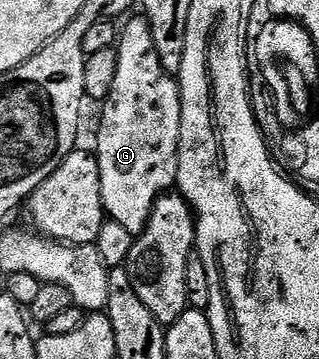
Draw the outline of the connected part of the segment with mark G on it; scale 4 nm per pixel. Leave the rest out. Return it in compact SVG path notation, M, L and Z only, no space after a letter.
M130 16L120 30L117 44L119 71L115 71L115 83L111 83L111 95L100 106L101 126L97 129L97 162L103 207L108 220L113 221L128 235L141 233L147 227L147 219L155 203L177 183L177 156L181 138L181 87L159 63L155 51L155 39L151 39L151 27L144 16Z

